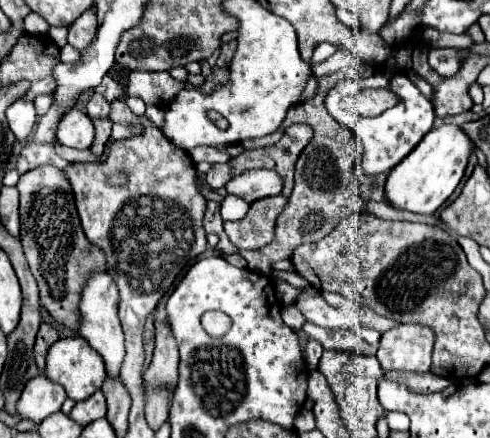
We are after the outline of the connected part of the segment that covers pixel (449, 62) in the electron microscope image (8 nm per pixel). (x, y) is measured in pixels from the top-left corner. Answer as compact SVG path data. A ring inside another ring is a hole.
M433 48L429 50L429 64L435 72L443 76L453 76L459 70L459 58L453 48Z

